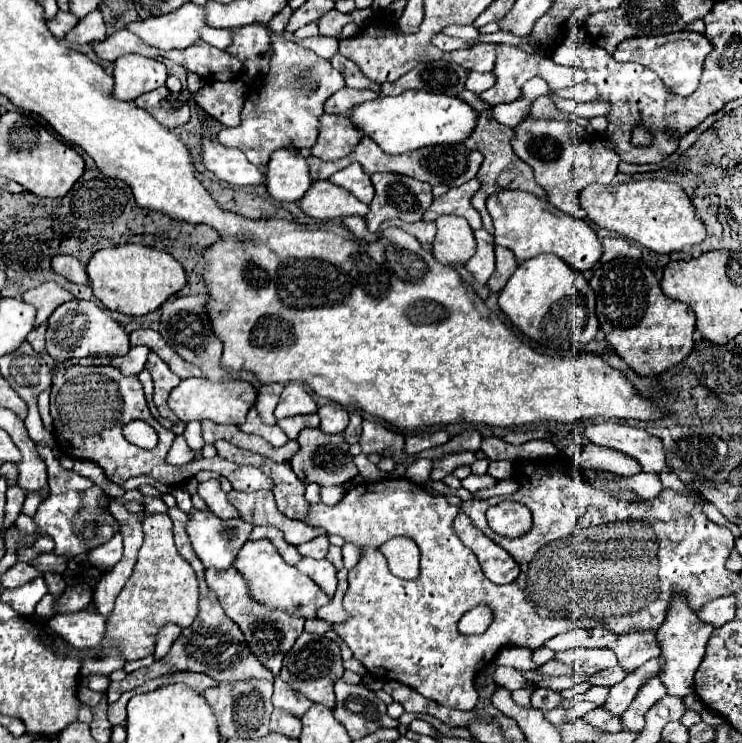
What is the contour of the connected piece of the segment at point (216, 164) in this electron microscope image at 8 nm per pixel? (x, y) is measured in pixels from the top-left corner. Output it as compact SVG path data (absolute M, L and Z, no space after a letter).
M202 140L202 162L210 172L232 186L262 184L264 174L258 166L246 160L242 150L226 148L218 140Z

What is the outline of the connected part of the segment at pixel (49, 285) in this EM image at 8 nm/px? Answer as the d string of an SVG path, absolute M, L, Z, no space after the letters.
M52 280L52 282L44 282L44 284L38 286L38 288L32 288L32 290L24 292L22 298L24 298L24 302L32 304L32 306L38 310L38 314L36 314L36 324L40 326L42 322L48 320L48 316L50 316L60 304L72 300L74 294L68 292L66 288L62 288L60 284L56 284L56 282Z

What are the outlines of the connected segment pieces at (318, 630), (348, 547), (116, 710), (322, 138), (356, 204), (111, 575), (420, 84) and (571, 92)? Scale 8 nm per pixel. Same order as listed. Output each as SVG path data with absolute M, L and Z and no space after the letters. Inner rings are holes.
M308 618L304 630L306 632L314 632L314 634L324 634L324 632L332 630L332 624L326 622L326 620L320 620L320 618Z
M344 544L342 546L342 554L344 554L344 568L354 568L362 556L362 550L356 546L356 544Z
M124 692L122 698L116 704L108 706L108 720L112 724L124 724L124 720L126 720L126 704L128 704L128 700L132 696L134 696L134 692Z
M322 114L320 116L320 134L318 142L312 148L312 154L322 160L338 160L354 150L364 134L352 126L348 116Z
M330 180L314 182L306 196L300 200L300 208L304 214L316 220L334 220L346 216L360 216L366 218L368 204L354 198L344 188L338 188Z
M118 562L110 572L102 574L100 582L94 588L94 598L92 598L92 602L100 614L108 616L112 612L116 596L120 594L128 576L132 574L132 566L134 566L134 562Z
M428 62L412 68L408 74L398 78L396 82L382 84L382 94L398 96L406 90L426 90L432 94L460 96L468 78L468 70L454 62Z
M580 82L580 84L574 84L566 90L556 90L552 94L552 98L570 98L570 100L576 100L576 102L592 102L598 96L600 94L598 94L596 86L592 86L590 82Z

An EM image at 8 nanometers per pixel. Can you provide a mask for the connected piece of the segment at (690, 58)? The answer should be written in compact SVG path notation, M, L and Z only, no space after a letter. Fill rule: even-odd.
M684 30L684 32L674 32L658 38L626 40L618 46L618 50L614 52L614 58L618 62L640 62L642 66L648 66L650 70L654 70L660 76L660 80L666 84L666 88L670 88L680 96L690 96L698 88L702 64L710 52L712 52L712 44L706 40L704 34Z

